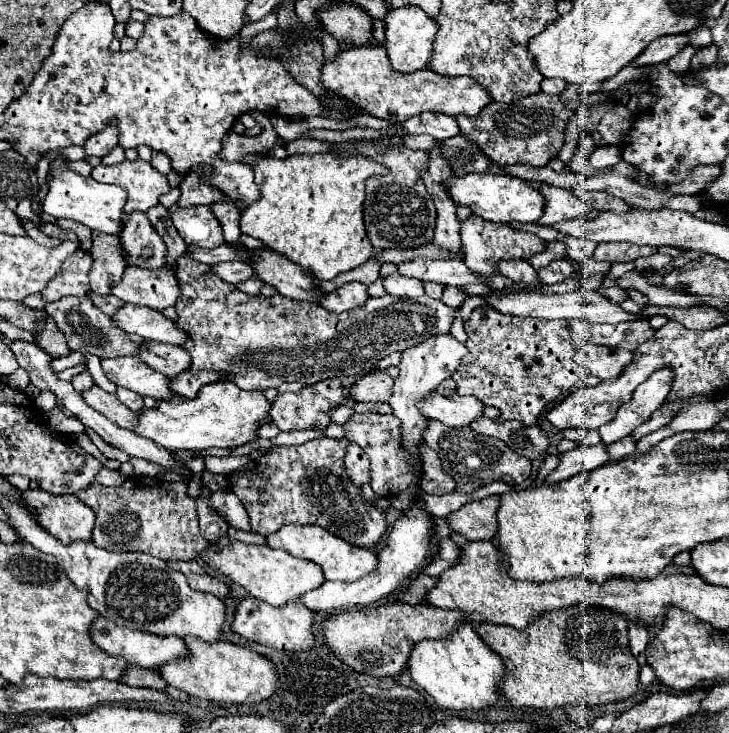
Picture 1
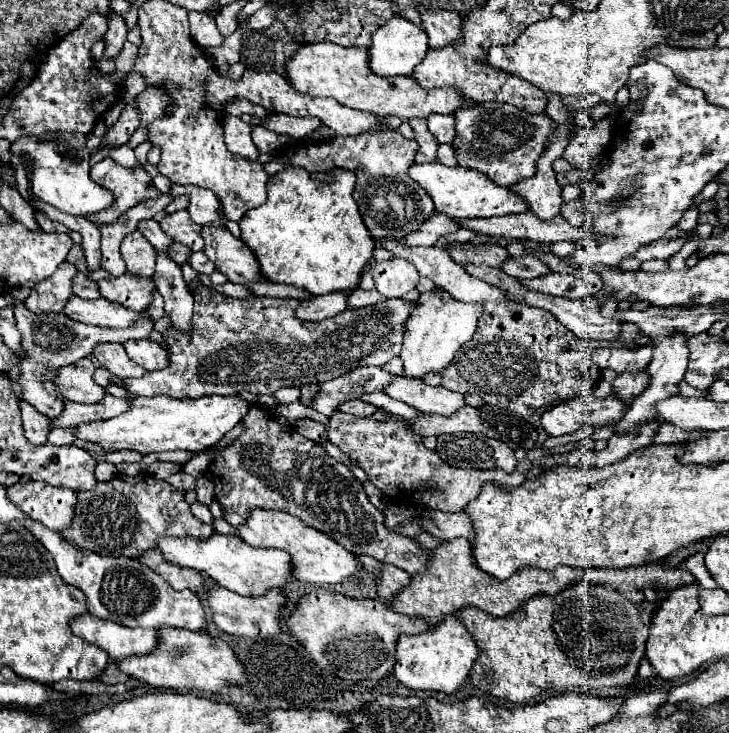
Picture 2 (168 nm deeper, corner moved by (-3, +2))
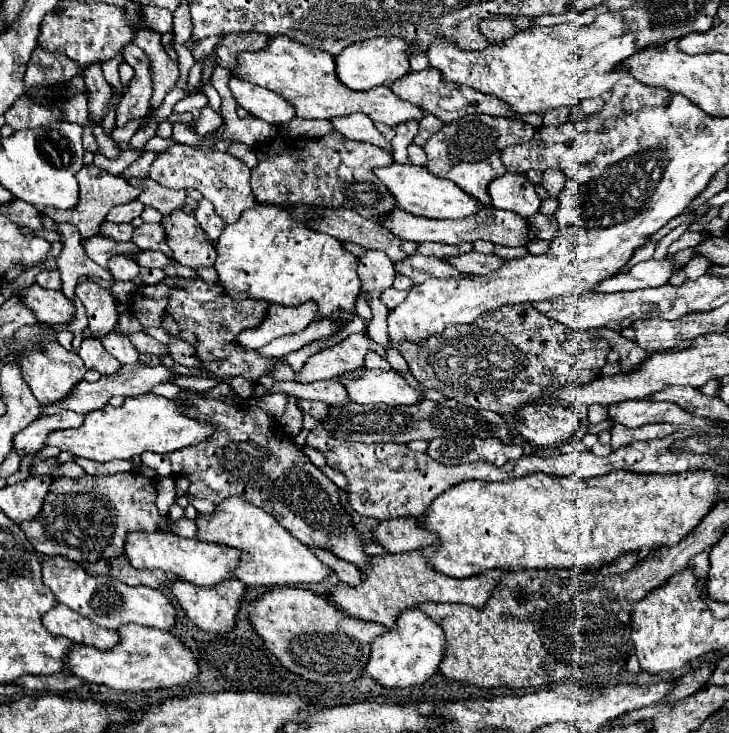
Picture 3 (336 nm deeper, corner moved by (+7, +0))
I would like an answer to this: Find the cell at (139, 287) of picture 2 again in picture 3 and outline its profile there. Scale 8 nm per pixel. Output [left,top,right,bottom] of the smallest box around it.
[76,281,118,337]

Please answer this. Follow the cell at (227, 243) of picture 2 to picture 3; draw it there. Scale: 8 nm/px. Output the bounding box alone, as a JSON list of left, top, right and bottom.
[162,211,218,269]

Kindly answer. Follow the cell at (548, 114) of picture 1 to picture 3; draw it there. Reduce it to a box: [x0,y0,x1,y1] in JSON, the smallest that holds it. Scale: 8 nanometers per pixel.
[424,115,536,205]

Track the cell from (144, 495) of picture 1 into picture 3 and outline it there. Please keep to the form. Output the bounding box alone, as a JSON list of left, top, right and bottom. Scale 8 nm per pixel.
[20,471,170,563]

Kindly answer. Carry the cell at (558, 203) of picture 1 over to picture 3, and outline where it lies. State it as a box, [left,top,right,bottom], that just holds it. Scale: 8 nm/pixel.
[488,173,542,217]

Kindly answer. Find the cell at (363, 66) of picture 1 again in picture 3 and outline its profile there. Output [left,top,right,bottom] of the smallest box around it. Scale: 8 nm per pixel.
[232,37,424,125]

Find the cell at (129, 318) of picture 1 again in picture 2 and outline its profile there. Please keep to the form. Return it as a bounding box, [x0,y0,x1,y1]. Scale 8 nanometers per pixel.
[62,295,148,329]

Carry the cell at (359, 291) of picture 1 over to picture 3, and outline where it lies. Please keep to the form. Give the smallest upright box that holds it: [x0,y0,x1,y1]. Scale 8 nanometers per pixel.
[238,301,318,349]

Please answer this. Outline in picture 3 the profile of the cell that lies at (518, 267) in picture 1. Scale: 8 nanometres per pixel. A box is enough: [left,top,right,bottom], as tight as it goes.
[418,243,474,259]

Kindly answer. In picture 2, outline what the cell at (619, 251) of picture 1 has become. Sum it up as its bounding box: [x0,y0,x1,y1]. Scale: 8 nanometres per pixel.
[636,237,684,261]

